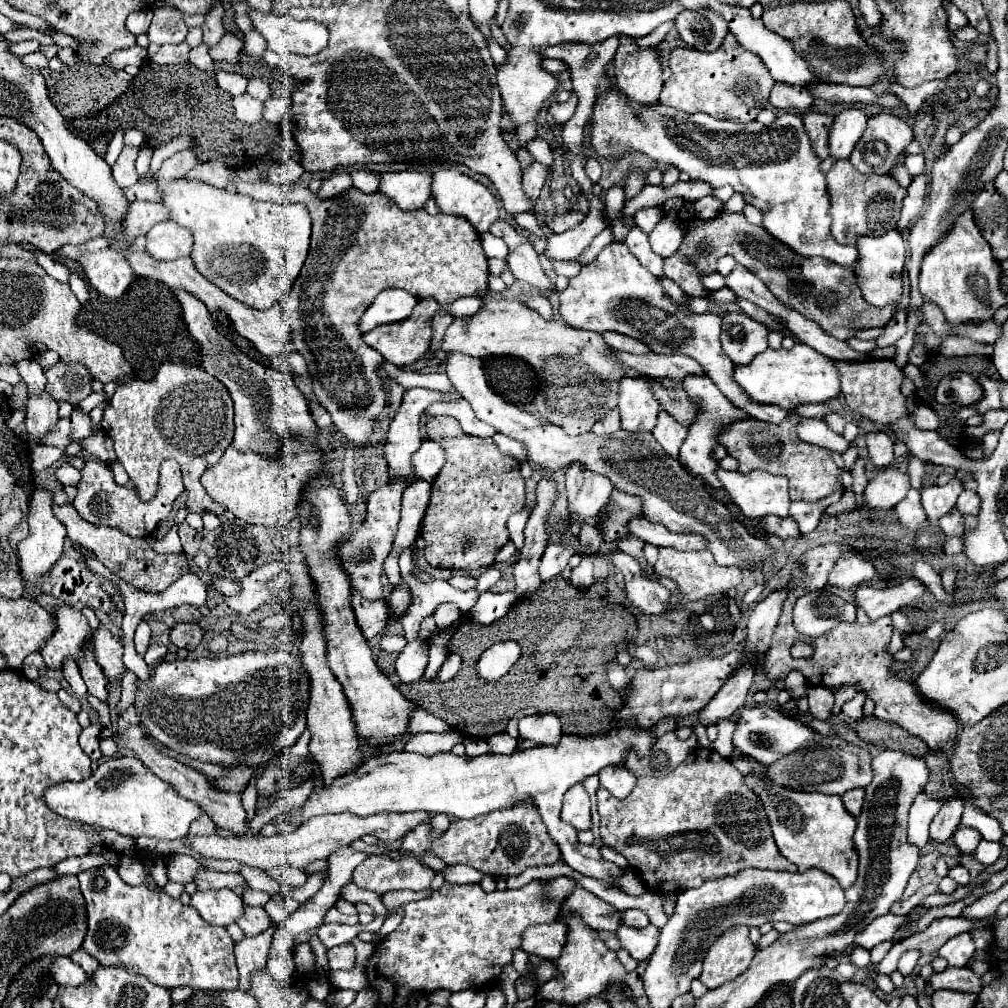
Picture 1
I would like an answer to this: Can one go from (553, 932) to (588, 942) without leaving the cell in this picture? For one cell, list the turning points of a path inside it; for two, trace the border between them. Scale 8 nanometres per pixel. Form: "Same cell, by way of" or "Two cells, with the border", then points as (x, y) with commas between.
Two cells, with the border (555, 962), (560, 958), (563, 948), (566, 946), (566, 943), (568, 942), (569, 927), (562, 921)

